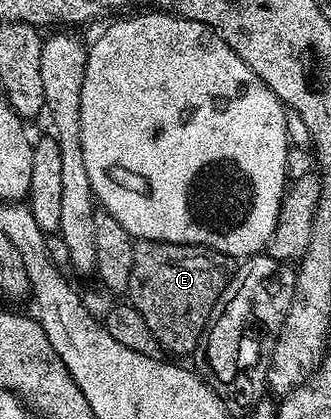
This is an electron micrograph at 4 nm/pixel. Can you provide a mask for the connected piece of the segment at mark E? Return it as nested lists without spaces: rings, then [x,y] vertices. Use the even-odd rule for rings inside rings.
[[[140,239],[132,253],[132,277],[128,277],[126,286],[128,302],[142,314],[144,325],[152,329],[152,337],[163,352],[190,357],[198,350],[212,309],[230,283],[231,274],[231,256],[211,247]]]

